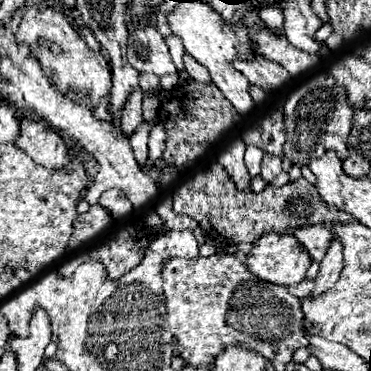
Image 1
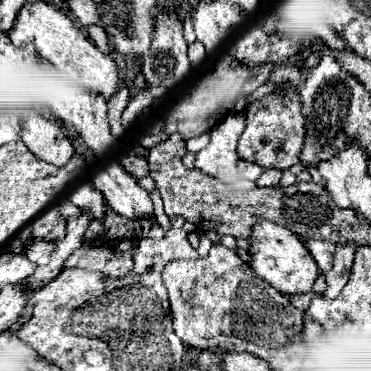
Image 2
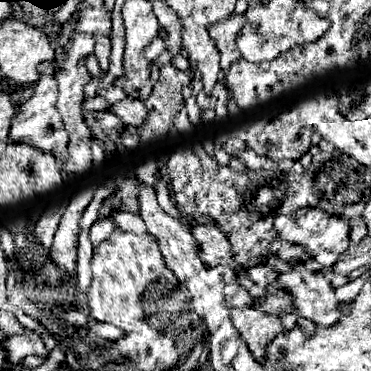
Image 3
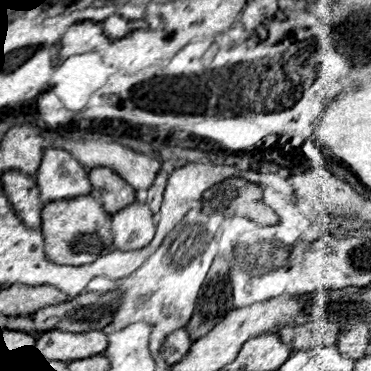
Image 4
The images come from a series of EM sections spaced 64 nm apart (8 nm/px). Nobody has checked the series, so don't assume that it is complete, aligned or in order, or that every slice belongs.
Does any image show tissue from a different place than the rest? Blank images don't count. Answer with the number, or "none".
4

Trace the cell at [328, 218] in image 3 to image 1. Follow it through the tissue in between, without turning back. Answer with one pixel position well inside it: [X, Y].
[278, 259]

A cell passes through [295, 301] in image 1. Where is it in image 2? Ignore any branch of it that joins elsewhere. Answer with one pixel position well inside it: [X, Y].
[226, 304]

